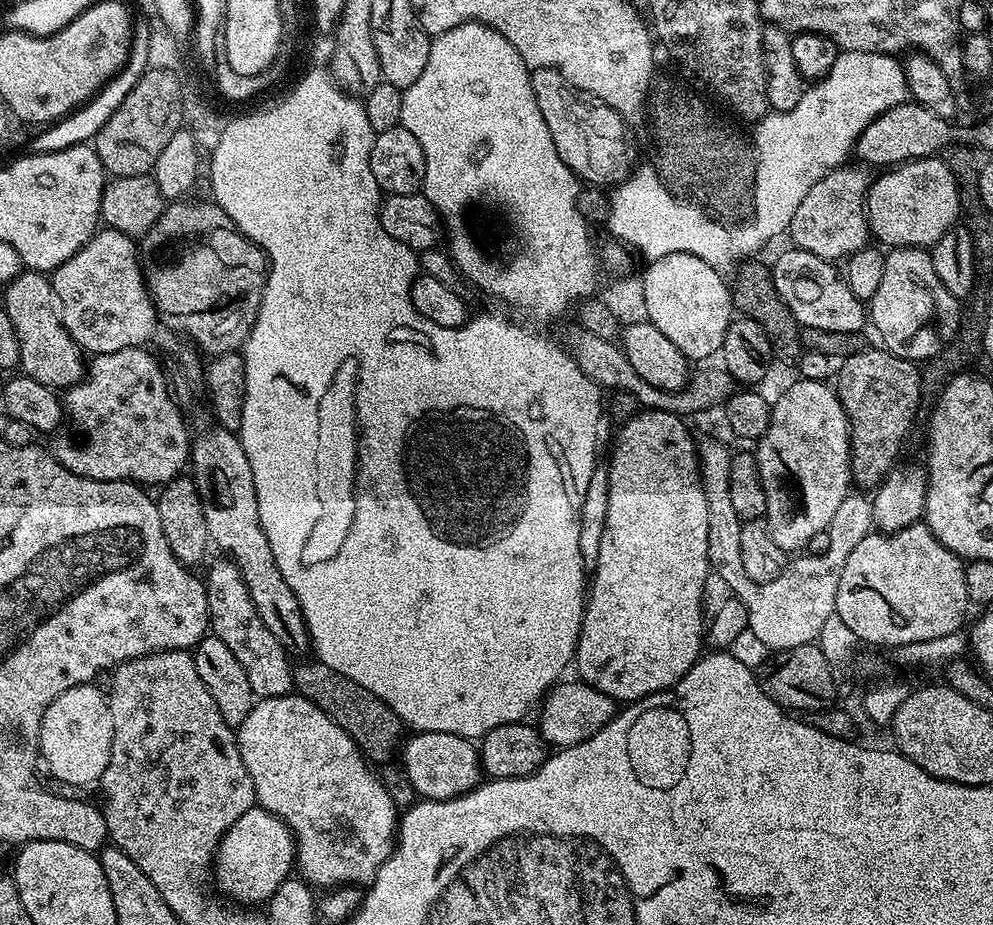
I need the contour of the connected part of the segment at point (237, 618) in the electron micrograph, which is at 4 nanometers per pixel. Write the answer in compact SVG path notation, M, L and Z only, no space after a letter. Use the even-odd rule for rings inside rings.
M230 558L220 559L224 560L216 560L209 566L204 580L211 635L222 638L222 642L230 646L242 670L246 670L246 678L250 678L253 697L287 696L293 691L293 661L278 638L266 630L266 622L258 618L258 610L250 598L250 590L246 590L246 582L242 582L238 566Z

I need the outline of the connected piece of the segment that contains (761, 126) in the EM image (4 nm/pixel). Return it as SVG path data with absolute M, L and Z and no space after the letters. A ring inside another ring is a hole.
M841 51L834 66L830 66L830 74L805 87L794 110L769 111L755 125L757 168L764 168L764 172L756 174L752 220L745 219L740 222L745 224L737 228L726 228L703 211L684 212L684 228L688 228L684 248L696 248L696 236L700 236L700 248L696 248L696 252L704 252L704 261L717 272L731 273L741 262L755 257L752 255L762 251L775 236L783 237L787 233L794 210L798 210L814 182L826 178L826 174L847 161L844 160L847 156L853 155L858 138L874 118L894 106L909 103L909 100L904 65L895 55ZM708 232L716 232L716 248L704 248L704 244L708 244Z

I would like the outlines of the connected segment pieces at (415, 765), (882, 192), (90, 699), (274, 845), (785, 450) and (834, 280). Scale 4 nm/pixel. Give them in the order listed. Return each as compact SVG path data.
M416 732L402 744L404 772L417 797L425 800L449 800L476 787L482 780L480 754L477 745L458 734Z
M928 156L925 160L910 160L906 164L889 167L880 177L871 181L866 201L868 226L873 237L881 240L881 245L888 244L892 248L931 249L932 245L942 238L957 223L956 215L960 212L962 197L956 184L956 176L950 174L950 166L946 166L943 158Z
M79 684L64 691L46 708L37 732L39 753L51 774L70 786L95 785L109 765L113 748L113 714L97 685Z
M253 806L238 818L238 822L234 822L234 826L230 826L222 838L214 861L214 884L237 905L260 906L271 898L284 880L293 875L295 862L296 839L286 822L262 807Z
M796 378L774 400L771 410L768 429L760 437L756 452L764 456L764 464L776 464L780 472L792 468L804 490L805 509L802 515L796 516L796 532L776 532L774 538L784 553L796 554L807 549L814 534L827 532L838 506L853 487L848 419L842 402L836 397L835 387L822 380Z
M795 246L789 247L789 252L784 252L776 261L771 261L770 267L774 286L778 294L790 306L794 318L805 329L817 328L820 332L860 332L866 328L865 301L854 298L850 286L843 278L841 269L833 261L818 258L818 254L810 254L806 250Z

